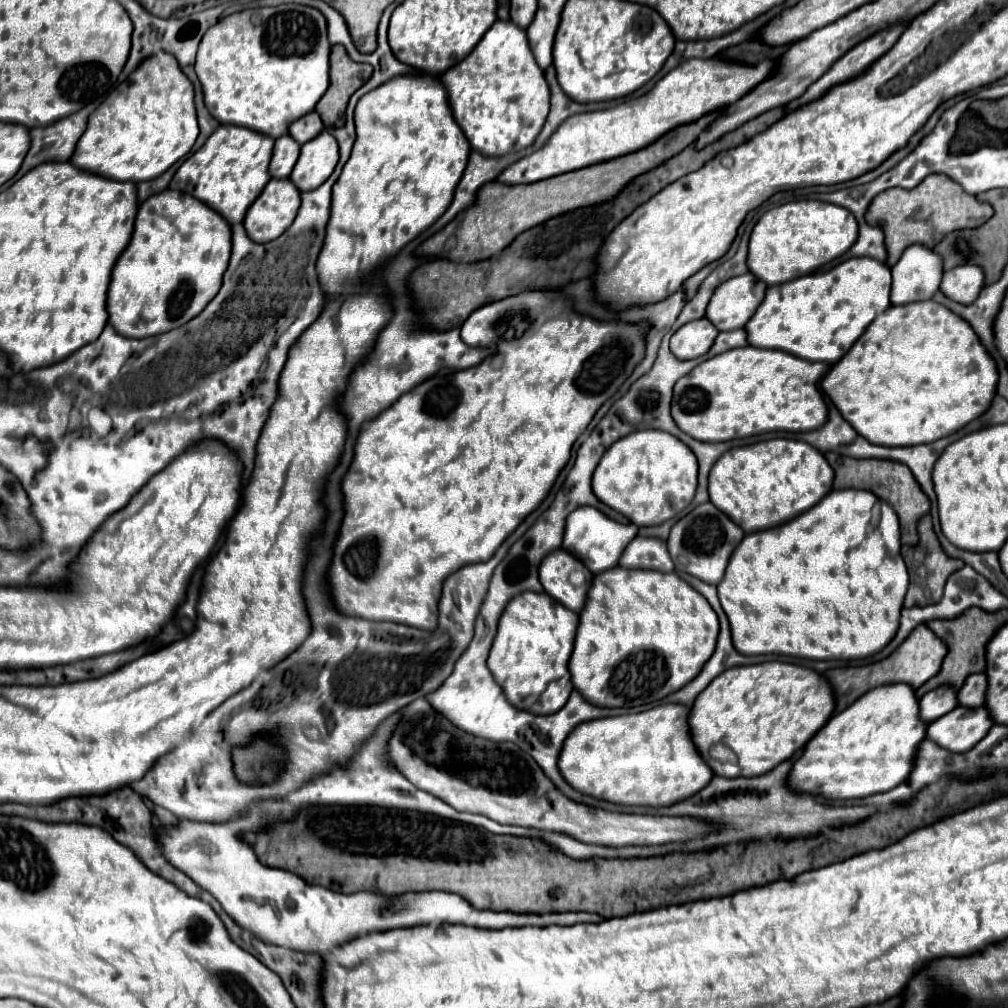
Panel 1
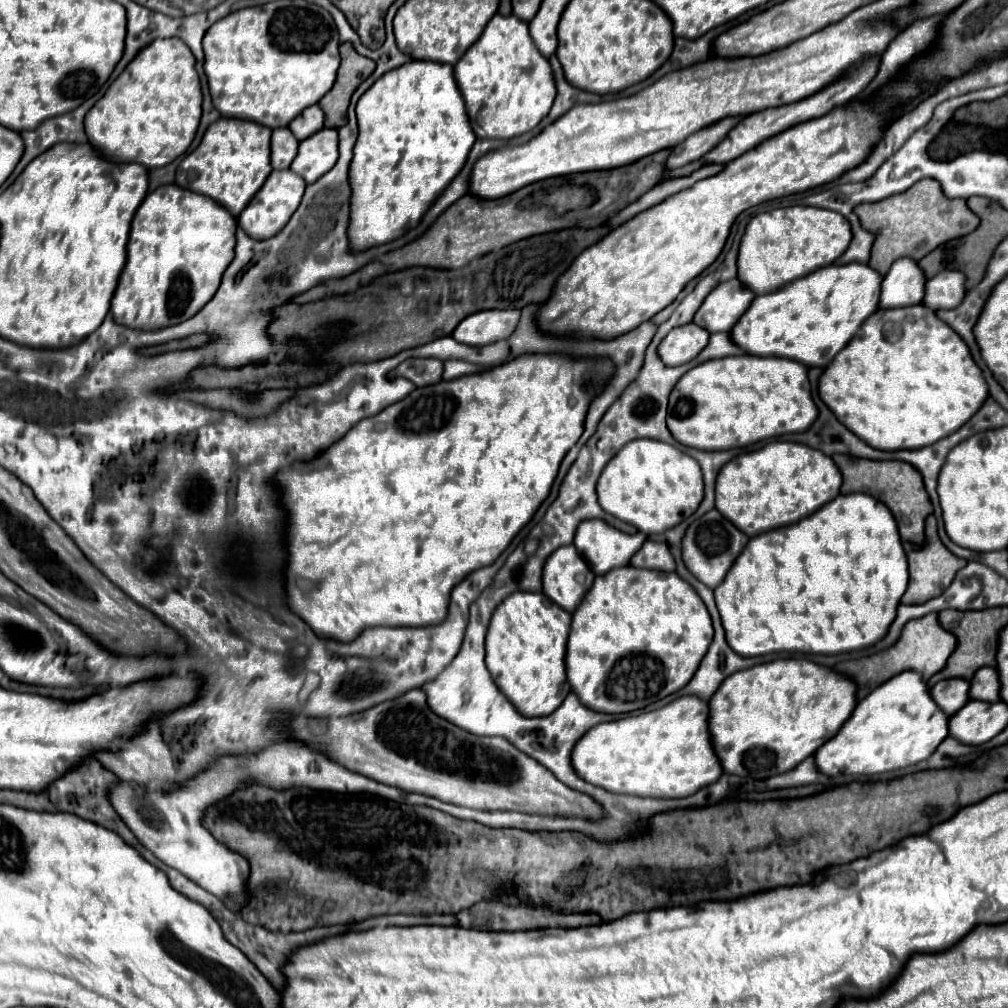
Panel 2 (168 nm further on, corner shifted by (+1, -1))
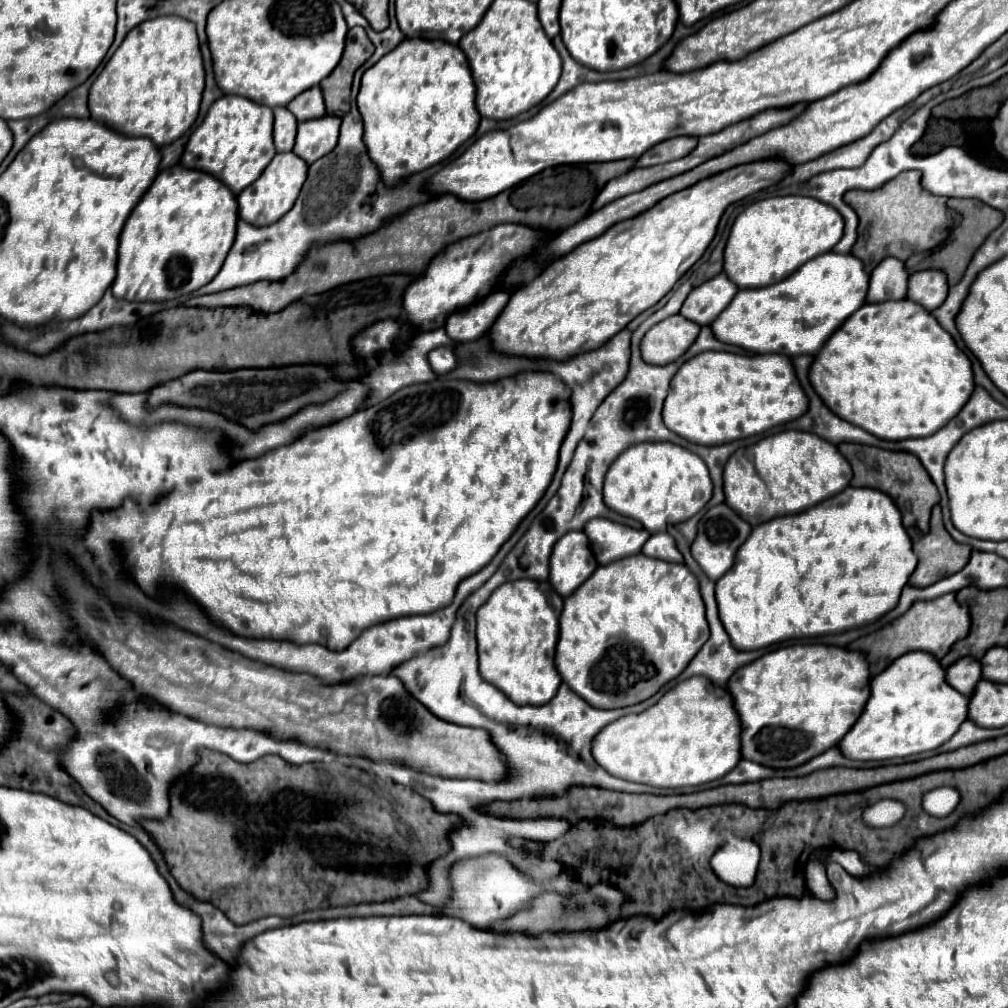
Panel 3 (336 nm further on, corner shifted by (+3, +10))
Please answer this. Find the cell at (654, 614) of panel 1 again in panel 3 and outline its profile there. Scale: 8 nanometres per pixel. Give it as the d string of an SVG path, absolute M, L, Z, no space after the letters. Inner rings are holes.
M643 553L599 565L593 575L565 599L561 613L561 633L555 653L555 665L563 681L587 703L599 709L635 705L655 695L667 681L685 671L709 639L705 603L699 593L697 577L685 565L659 561Z

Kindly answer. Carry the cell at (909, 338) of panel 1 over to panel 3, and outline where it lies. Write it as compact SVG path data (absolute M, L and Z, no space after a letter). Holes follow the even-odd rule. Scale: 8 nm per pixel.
M911 299L865 303L823 345L823 351L819 351L811 365L809 379L835 415L889 441L933 435L961 411L975 389L969 357L955 345L953 337L947 335L931 311Z

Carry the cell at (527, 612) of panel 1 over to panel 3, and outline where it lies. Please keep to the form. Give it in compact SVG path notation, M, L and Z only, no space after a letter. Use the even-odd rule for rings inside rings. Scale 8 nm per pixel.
M517 579L497 587L477 611L481 677L517 705L543 705L555 697L561 685L561 675L555 669L561 609L563 599L547 581Z

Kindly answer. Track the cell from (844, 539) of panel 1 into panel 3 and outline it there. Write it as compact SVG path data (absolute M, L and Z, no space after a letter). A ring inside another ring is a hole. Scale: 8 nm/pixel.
M845 487L819 505L757 525L739 547L733 567L717 581L719 619L741 651L769 647L787 639L845 633L883 617L899 601L899 591L915 571L911 539L889 495L867 487Z

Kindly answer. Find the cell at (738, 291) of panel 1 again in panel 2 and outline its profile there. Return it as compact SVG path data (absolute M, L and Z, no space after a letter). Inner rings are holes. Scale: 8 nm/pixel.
M737 278L717 284L693 316L693 322L707 332L729 332L741 314L749 308L755 294Z

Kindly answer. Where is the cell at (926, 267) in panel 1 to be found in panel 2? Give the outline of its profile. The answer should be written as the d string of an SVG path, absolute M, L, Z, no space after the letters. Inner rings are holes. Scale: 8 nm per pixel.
M901 258L893 262L889 272L881 282L879 308L901 308L909 304L919 304L925 294L923 270L911 258Z

